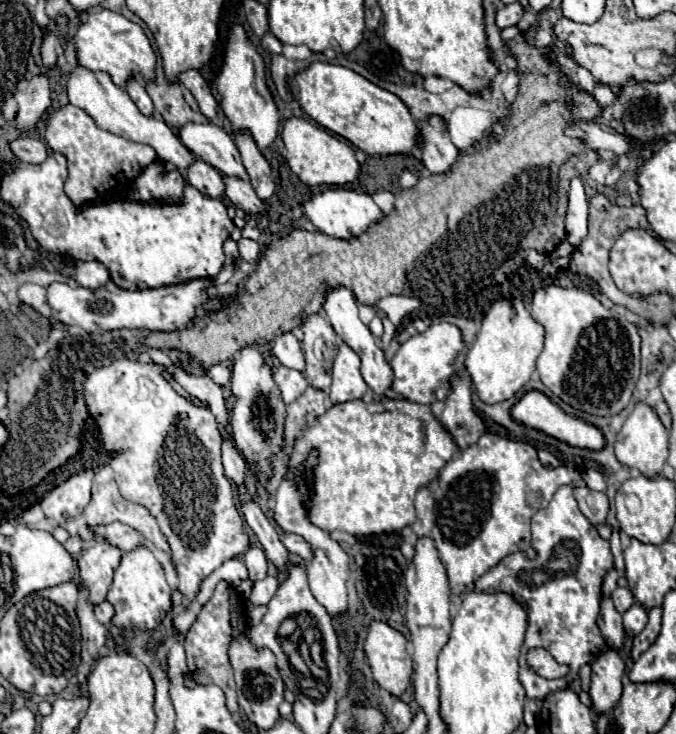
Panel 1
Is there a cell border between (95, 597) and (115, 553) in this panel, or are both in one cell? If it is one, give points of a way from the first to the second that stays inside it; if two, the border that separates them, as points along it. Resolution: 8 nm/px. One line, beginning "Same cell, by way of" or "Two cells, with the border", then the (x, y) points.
Same cell, by way of (105, 567)

